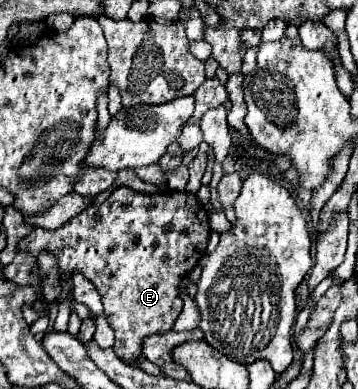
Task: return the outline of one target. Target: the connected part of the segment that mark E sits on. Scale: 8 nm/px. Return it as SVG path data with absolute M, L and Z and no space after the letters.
M117 187L107 201L101 205L87 207L77 217L67 221L63 227L55 231L47 231L37 227L35 237L33 233L19 241L19 251L31 251L37 255L37 251L53 251L59 257L59 267L63 271L81 271L99 291L103 307L105 307L105 319L115 331L115 353L129 365L137 367L145 361L143 355L143 341L147 335L171 331L175 319L179 317L183 309L181 299L181 281L193 271L197 265L201 253L205 253L207 241L209 241L211 229L209 229L209 217L203 207L203 203L197 199L197 195L187 191L163 191L153 195L137 193L129 187Z

